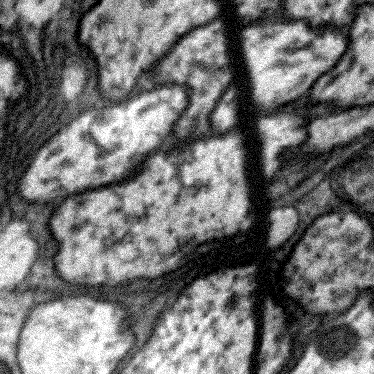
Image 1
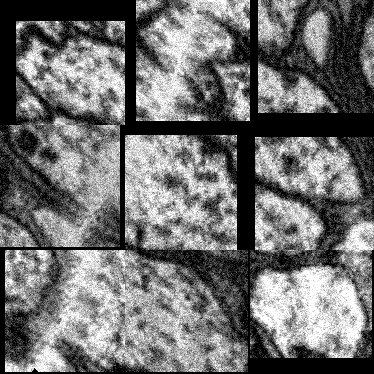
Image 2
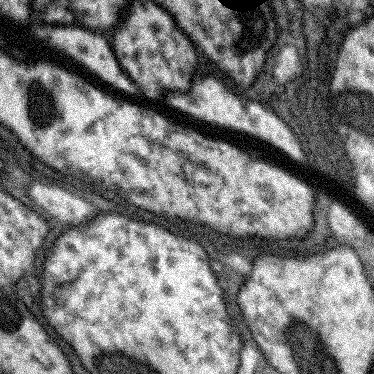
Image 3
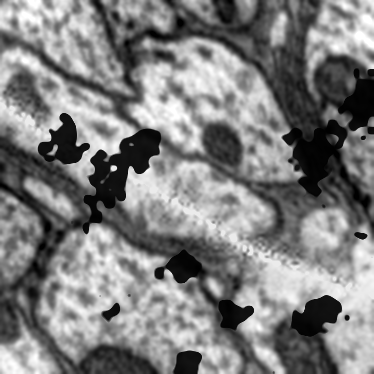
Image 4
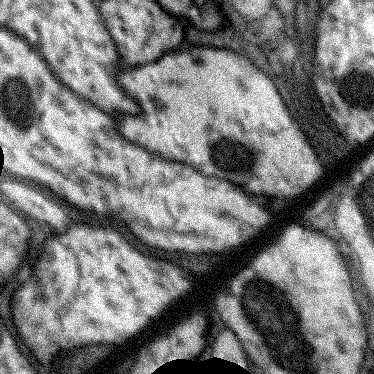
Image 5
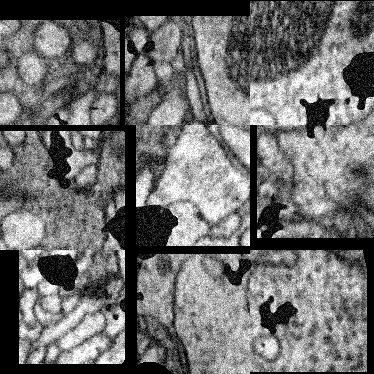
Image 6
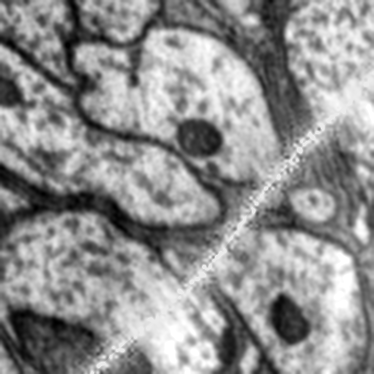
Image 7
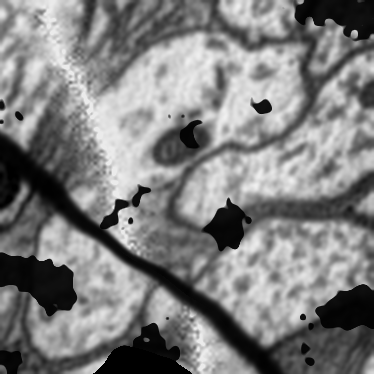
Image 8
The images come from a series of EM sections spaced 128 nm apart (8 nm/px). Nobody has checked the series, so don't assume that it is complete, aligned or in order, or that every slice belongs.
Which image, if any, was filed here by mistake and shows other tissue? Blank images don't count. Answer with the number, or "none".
6

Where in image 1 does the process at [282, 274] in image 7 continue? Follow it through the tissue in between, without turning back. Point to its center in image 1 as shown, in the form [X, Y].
[69, 344]

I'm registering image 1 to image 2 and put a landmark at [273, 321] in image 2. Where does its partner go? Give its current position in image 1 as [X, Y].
[120, 346]

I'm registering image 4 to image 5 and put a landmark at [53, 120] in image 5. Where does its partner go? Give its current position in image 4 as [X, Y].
[53, 101]

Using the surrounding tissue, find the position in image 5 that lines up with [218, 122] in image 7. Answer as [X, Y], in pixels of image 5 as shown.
[236, 136]

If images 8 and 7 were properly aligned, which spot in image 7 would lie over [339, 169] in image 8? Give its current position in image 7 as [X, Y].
[23, 156]

